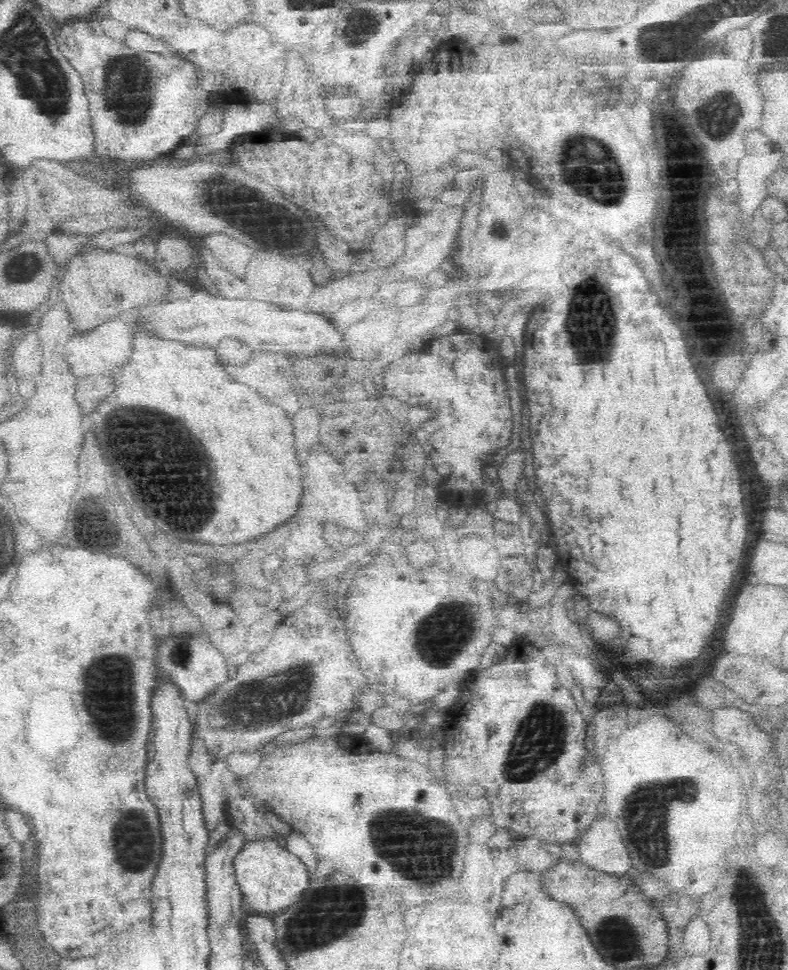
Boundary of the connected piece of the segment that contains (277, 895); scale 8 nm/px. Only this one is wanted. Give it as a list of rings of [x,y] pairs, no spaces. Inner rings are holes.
[[[278,838],[247,841],[234,860],[235,875],[251,915],[274,916],[288,906],[296,905],[304,890],[310,888],[308,868],[288,852]],[[280,842],[280,844],[278,844]]]

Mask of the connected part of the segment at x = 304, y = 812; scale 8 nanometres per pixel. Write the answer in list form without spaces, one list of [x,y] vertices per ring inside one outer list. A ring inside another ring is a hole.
[[[343,734],[342,736],[332,736],[332,738],[312,738],[307,736],[303,739],[296,739],[289,737],[282,740],[280,745],[276,746],[272,751],[263,754],[260,766],[252,774],[238,778],[234,791],[240,795],[253,798],[257,803],[268,800],[281,821],[288,823],[293,830],[300,831],[306,837],[318,858],[334,860],[338,872],[342,872],[342,875],[346,877],[355,878],[358,883],[361,883],[364,890],[377,894],[377,896],[390,896],[390,894],[386,894],[386,888],[390,890],[392,886],[396,886],[396,874],[400,878],[412,878],[418,884],[434,884],[438,878],[450,876],[450,858],[452,858],[454,848],[456,848],[456,838],[454,838],[454,832],[444,830],[444,826],[442,826],[444,822],[440,822],[436,818],[436,814],[432,814],[432,810],[434,808],[452,808],[450,800],[455,798],[450,798],[450,794],[454,796],[455,793],[441,780],[440,773],[438,773],[432,762],[428,760],[415,762],[410,758],[403,758],[395,752],[360,752],[358,746],[350,746],[350,740]]]

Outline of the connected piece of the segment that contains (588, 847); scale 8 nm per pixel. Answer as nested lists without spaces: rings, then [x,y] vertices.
[[[600,814],[586,834],[575,843],[580,858],[586,866],[606,872],[606,874],[624,874],[630,868],[627,848],[622,844],[616,823]]]

